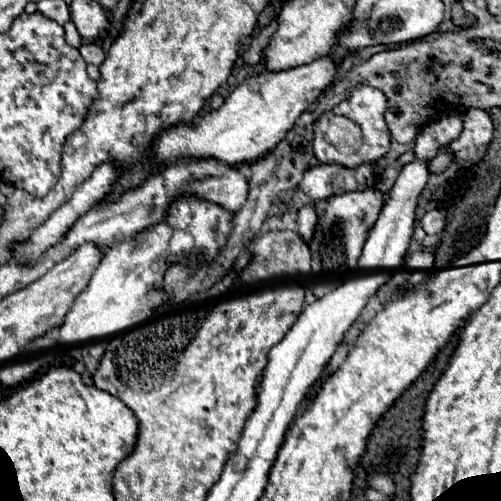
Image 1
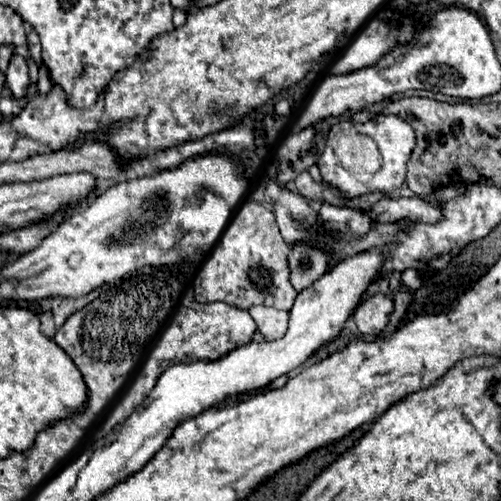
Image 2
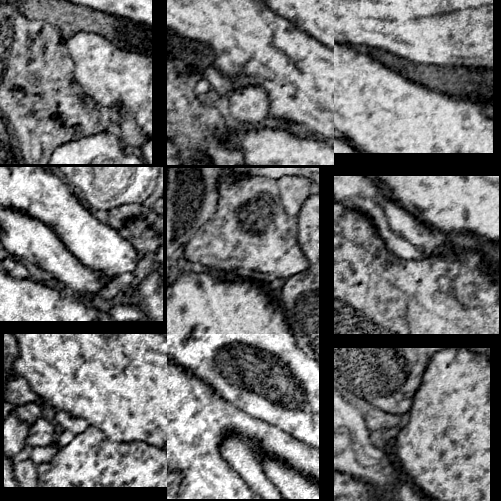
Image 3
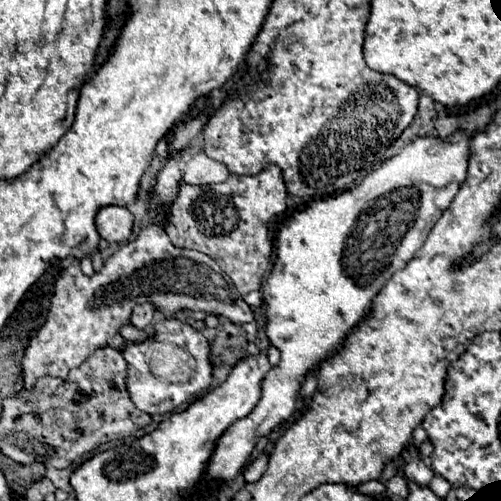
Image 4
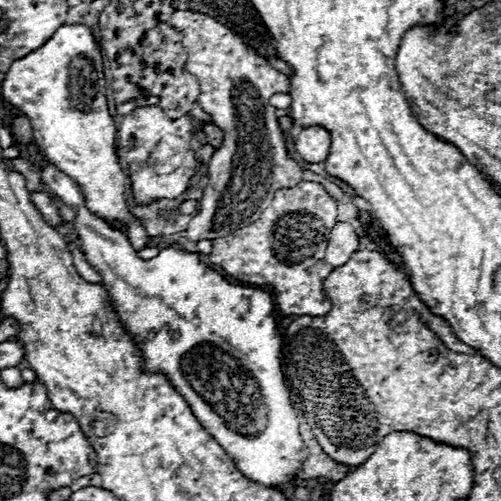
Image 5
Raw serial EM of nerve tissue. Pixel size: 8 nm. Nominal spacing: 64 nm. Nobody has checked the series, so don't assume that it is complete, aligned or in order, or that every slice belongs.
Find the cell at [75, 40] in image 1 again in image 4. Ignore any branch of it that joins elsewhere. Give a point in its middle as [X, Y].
[439, 485]

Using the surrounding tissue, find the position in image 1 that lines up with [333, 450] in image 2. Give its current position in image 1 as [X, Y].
[423, 389]

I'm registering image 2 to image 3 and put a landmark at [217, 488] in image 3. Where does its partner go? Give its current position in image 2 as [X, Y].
[53, 126]

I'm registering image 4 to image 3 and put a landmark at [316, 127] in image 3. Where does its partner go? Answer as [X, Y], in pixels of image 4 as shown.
[139, 157]

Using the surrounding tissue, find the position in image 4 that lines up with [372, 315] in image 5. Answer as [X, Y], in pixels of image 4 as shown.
[265, 118]

